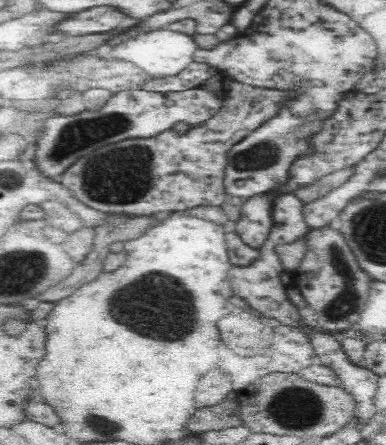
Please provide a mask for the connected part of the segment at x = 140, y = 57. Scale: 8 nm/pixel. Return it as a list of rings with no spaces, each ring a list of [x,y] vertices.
[[[189,26],[185,27],[164,27],[156,31],[138,34],[136,39],[126,39],[118,45],[102,44],[96,50],[96,54],[100,57],[113,60],[125,61],[132,63],[134,66],[143,67],[144,72],[152,78],[172,77],[178,75],[180,71],[184,71],[190,63],[194,63],[194,53],[198,48],[206,42],[195,37],[189,30]]]

